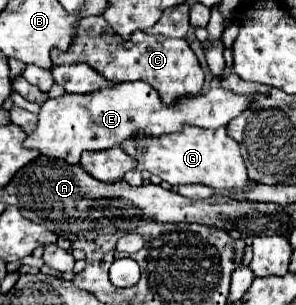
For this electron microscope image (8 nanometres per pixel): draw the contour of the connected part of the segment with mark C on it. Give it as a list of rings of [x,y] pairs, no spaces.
[[[101,16],[83,18],[77,26],[77,34],[69,50],[63,52],[53,49],[51,61],[54,66],[85,62],[93,70],[109,78],[109,82],[113,84],[143,80],[161,94],[161,100],[165,104],[171,104],[181,96],[199,94],[205,80],[203,68],[199,66],[199,60],[189,48],[187,40],[169,40],[165,36],[149,36],[145,32],[135,32],[129,40],[123,40],[119,34],[113,34],[109,24]]]

